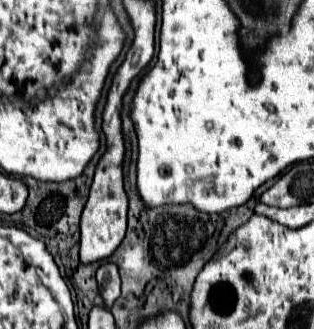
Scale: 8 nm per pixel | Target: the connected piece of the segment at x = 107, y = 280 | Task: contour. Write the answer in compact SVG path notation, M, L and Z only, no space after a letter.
M102 263L98 273L96 273L98 285L100 285L100 293L104 297L106 307L110 307L118 295L120 295L120 273L118 273L118 265L114 263Z

